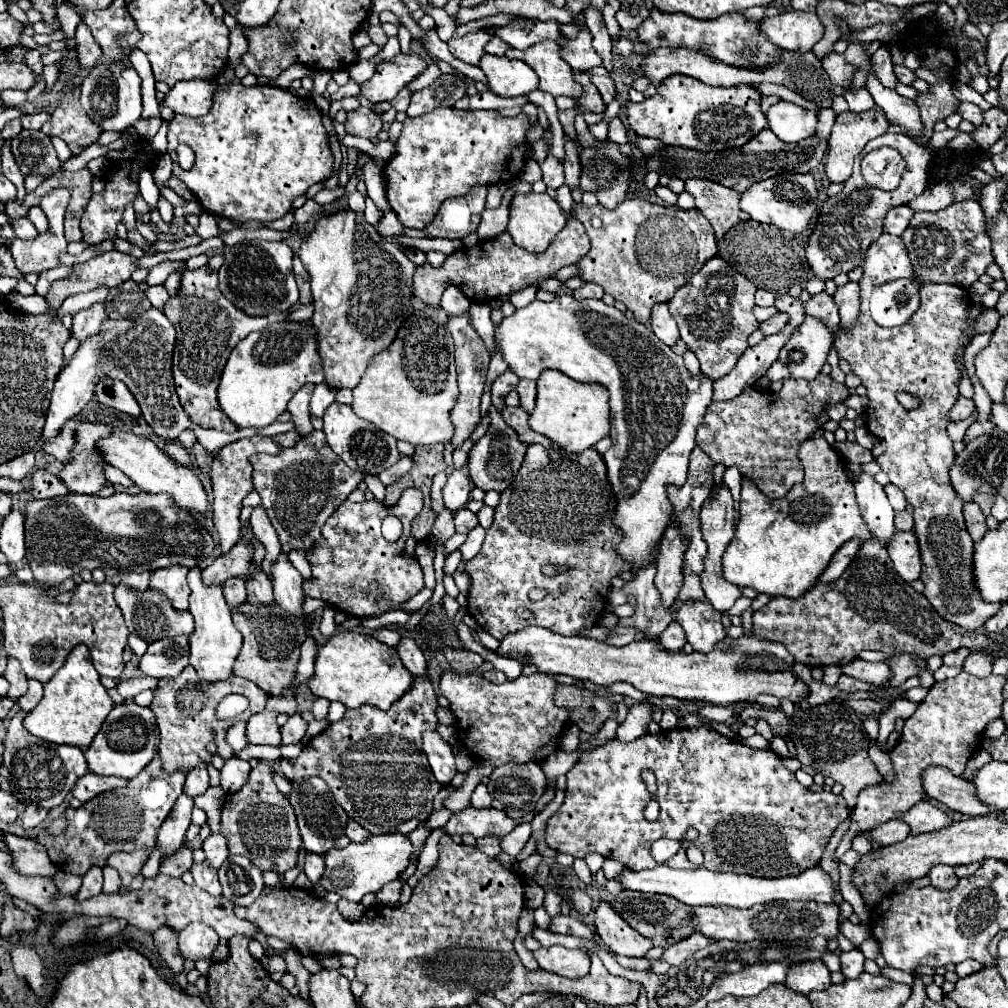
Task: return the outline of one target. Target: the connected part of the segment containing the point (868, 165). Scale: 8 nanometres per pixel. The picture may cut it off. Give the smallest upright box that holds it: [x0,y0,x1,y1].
[861,146,905,190]

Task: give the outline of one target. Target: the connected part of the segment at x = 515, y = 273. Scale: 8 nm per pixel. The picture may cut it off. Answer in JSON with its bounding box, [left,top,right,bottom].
[413,216,589,304]

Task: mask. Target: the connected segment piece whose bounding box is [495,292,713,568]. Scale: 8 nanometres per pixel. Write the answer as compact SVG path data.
M563 292L563 294L557 294L555 300L551 302L541 302L541 300L533 300L529 306L525 308L519 308L515 310L515 314L507 316L499 326L495 326L495 346L499 350L503 350L503 360L507 362L509 370L513 370L513 374L517 374L519 378L531 378L531 380L537 380L539 374L547 368L553 368L553 370L559 370L563 374L567 374L569 378L573 380L579 380L579 382L601 382L607 390L609 390L609 404L611 404L611 440L613 440L613 446L603 454L603 460L607 464L607 476L613 484L613 492L617 496L617 510L615 510L615 518L613 522L617 526L621 526L623 530L623 542L617 546L617 554L621 554L627 562L633 562L635 568L641 568L647 564L649 560L649 554L651 554L651 548L659 542L659 538L663 536L663 530L665 526L669 524L669 514L671 514L671 504L669 504L669 498L667 498L667 492L665 492L665 486L667 484L677 484L681 486L687 478L687 464L689 464L689 454L691 450L695 448L695 434L697 434L697 428L701 426L703 418L705 418L705 412L709 408L709 404L713 402L713 380L707 378L705 374L699 374L699 376L693 376L689 374L689 370L683 366L683 360L681 356L673 354L671 348L667 348L665 344L659 342L659 338L653 334L651 328L647 328L645 324L639 324L635 320L629 320L623 312L619 312L615 306L607 306L603 300L577 300L571 296L571 292Z

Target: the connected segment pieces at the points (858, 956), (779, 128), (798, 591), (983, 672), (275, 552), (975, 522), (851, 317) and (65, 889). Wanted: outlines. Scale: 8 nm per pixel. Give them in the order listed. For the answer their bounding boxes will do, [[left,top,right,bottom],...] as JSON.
[[841,950,865,978],[767,100,817,142],[723,436,869,598],[963,652,997,678],[251,506,281,578],[963,502,987,542],[833,282,859,332],[53,870,81,896]]

